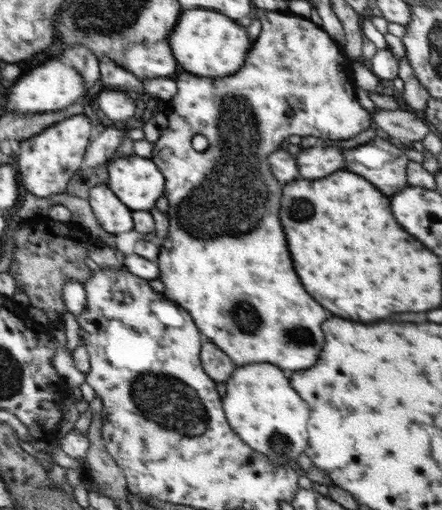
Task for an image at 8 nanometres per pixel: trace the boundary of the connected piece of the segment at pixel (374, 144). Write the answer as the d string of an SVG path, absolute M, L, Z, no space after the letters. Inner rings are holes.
M379 137L371 139L367 145L343 149L343 155L347 155L345 171L355 171L355 175L371 179L371 183L375 183L383 195L391 195L407 186L405 165L408 159L401 153L393 153L391 143Z

